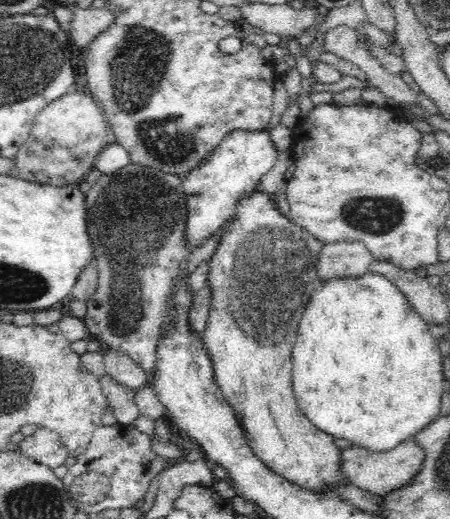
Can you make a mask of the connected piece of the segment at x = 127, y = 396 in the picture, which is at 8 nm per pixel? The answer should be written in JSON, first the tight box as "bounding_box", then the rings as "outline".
{"bounding_box":[100,374,140,425],"outline":[[[107,374],[100,379],[100,383],[110,410],[119,424],[131,425],[136,418],[139,418],[140,410],[135,402],[135,391],[126,386],[119,386]]]}

